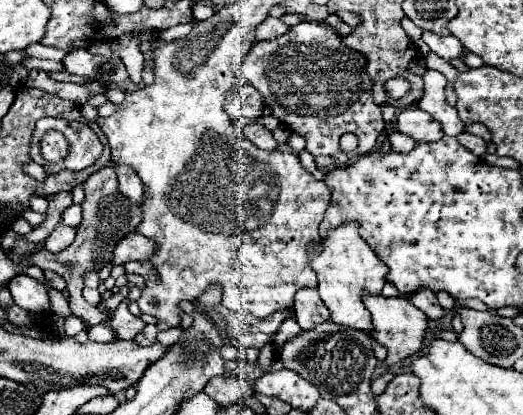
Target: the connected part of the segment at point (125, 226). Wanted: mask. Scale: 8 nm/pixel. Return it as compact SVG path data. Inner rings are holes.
M107 166L101 168L99 172L91 174L87 178L87 182L83 184L85 188L85 200L83 200L83 220L77 226L77 236L73 240L73 244L69 248L65 248L63 252L49 252L49 250L37 250L33 254L29 254L29 262L39 266L41 270L53 270L59 276L65 278L67 282L67 290L69 290L69 306L73 310L73 314L89 324L99 324L105 322L109 318L109 314L89 306L83 296L83 274L91 272L91 270L101 270L105 266L109 266L109 262L113 260L113 248L117 244L117 240L125 238L127 234L131 234L133 230L137 230L139 222L141 222L141 204L133 204L127 200L127 196L123 196L117 188L117 174L115 174L115 166Z

